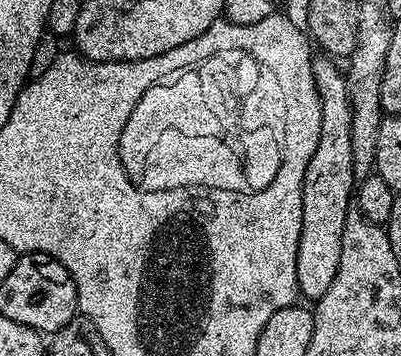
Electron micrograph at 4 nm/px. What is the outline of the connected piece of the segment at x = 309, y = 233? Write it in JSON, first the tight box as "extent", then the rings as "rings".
{"extent":[298,55,358,303],"rings":[[[316,55],[312,59],[312,74],[316,80],[316,90],[322,107],[322,135],[318,135],[318,151],[306,167],[304,186],[302,187],[302,235],[298,239],[298,293],[301,298],[309,297],[312,303],[326,295],[334,275],[338,275],[338,259],[342,259],[342,227],[346,227],[346,215],[354,190],[358,184],[354,175],[354,151],[350,151],[350,91],[345,70],[340,69],[335,60],[327,55]]]}

